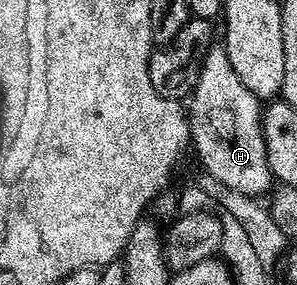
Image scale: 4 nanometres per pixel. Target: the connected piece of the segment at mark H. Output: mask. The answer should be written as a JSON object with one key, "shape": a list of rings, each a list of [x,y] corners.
{"shape":[[[213,45],[204,55],[186,113],[192,148],[213,181],[252,197],[271,189],[274,179],[266,160],[261,101],[242,84],[221,45]]]}

